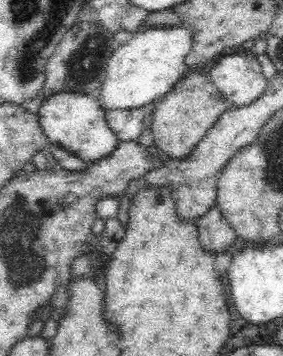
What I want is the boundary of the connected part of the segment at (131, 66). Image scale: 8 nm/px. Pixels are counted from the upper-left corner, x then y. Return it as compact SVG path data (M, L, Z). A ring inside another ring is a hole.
M178 23L172 27L140 26L133 32L131 39L116 48L106 64L106 75L98 92L98 102L103 109L140 109L150 101L159 101L189 70L185 57L194 45L193 27L187 23Z

